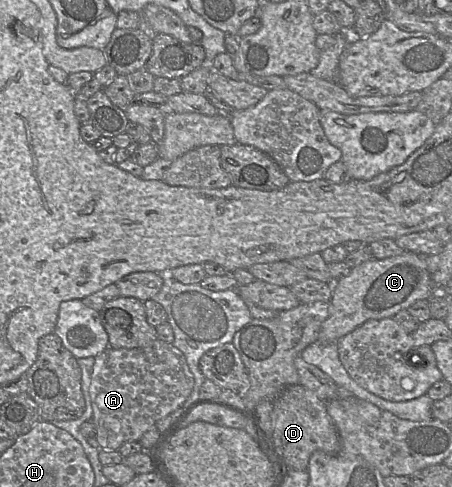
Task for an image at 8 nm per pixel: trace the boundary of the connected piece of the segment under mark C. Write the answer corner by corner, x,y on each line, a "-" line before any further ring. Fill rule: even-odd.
405,251
386,259
373,258
351,269
350,273
334,281
329,301
329,315
322,323
316,342
337,343
368,320
392,318
415,302
434,295
434,285
426,265
426,257

